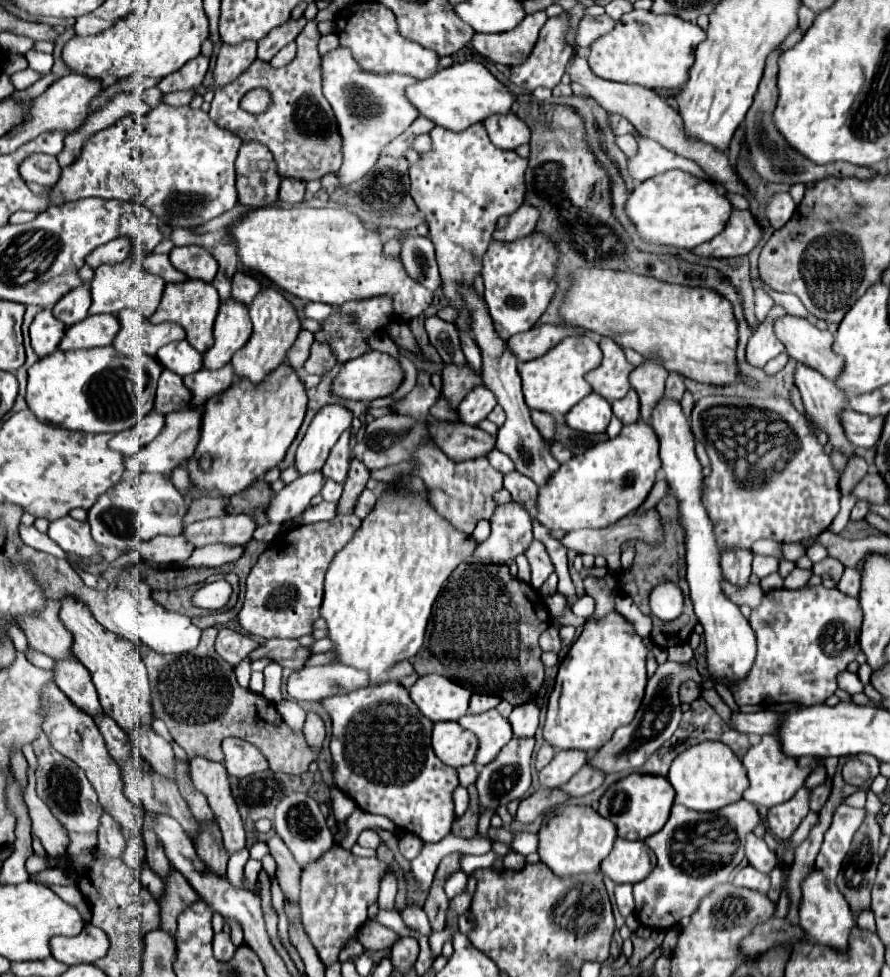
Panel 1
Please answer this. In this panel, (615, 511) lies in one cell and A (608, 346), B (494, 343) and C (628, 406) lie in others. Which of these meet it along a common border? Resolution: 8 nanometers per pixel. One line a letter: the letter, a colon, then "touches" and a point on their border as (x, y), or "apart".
A: apart
B: touches (550, 477)
C: touches (632, 423)

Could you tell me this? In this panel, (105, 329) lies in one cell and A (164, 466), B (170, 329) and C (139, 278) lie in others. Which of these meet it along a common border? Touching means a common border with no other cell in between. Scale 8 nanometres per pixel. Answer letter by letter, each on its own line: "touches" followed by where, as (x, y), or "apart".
A: apart
B: touches (118, 330)
C: touches (102, 313)

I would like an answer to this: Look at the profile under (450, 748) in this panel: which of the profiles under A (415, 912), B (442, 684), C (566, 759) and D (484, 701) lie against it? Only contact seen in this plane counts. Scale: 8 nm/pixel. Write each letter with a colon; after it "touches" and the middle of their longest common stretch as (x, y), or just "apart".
A: apart
B: touches (445, 720)
C: apart
D: apart

